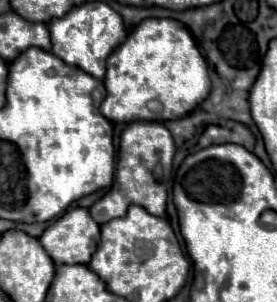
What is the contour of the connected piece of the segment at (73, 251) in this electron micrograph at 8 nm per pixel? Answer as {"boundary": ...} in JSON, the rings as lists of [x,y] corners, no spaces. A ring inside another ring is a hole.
{"boundary":[[[84,207],[68,209],[40,237],[42,247],[56,265],[88,263],[98,241],[100,225]]]}

